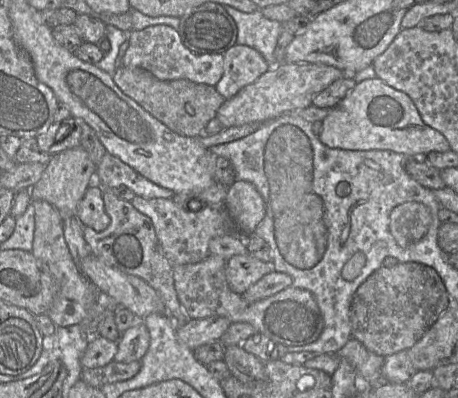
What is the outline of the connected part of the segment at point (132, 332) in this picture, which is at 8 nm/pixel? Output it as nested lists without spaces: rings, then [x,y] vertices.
[[[138,320],[132,327],[120,334],[117,343],[118,350],[114,361],[121,363],[140,361],[150,344],[150,335],[144,322]]]

